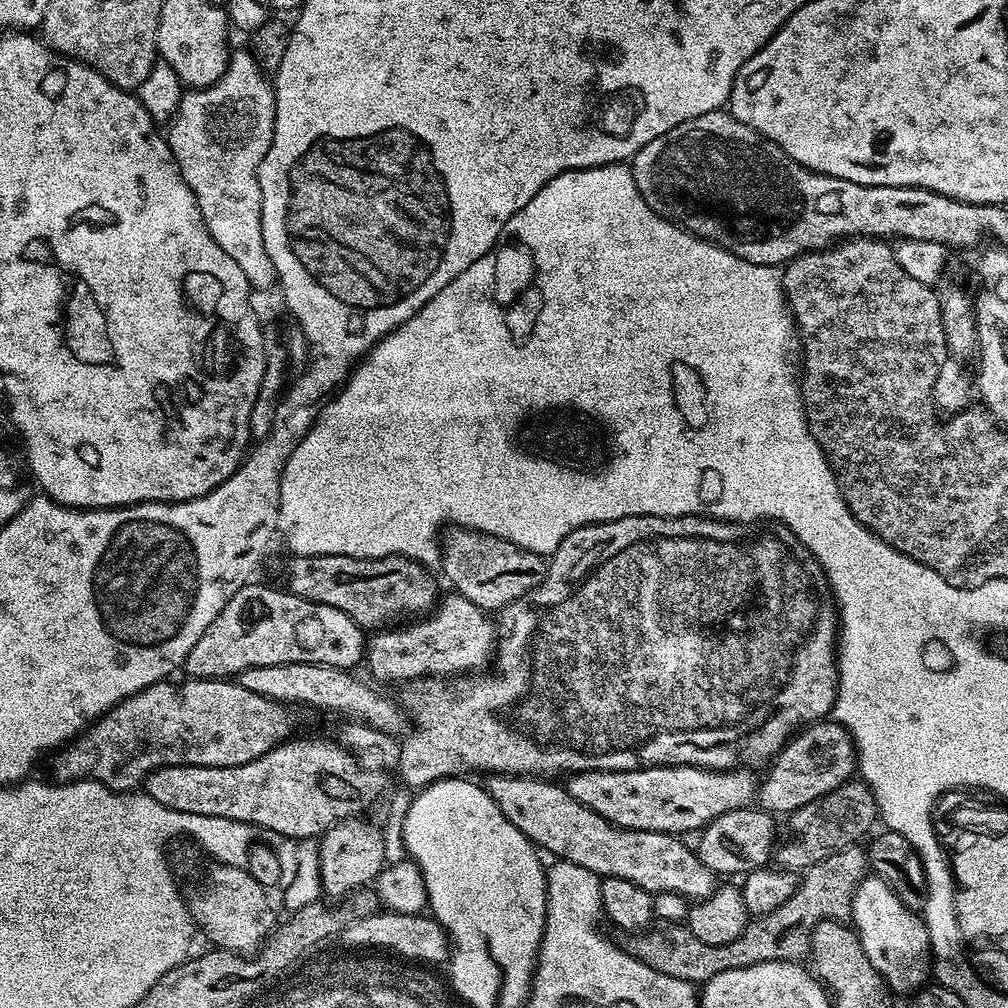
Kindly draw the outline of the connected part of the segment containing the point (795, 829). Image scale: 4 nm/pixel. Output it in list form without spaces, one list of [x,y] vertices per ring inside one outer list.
[[[861,780],[848,781],[789,815],[788,838],[775,847],[773,861],[779,869],[802,872],[838,850],[853,847],[860,838],[865,839],[878,817],[876,800],[867,784]]]

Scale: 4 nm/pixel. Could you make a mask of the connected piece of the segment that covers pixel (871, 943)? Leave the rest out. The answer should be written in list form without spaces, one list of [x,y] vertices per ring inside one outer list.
[[[875,874],[865,876],[854,894],[850,920],[862,942],[862,950],[866,950],[866,958],[870,958],[874,970],[882,974],[893,993],[911,994],[929,979],[930,949],[924,917],[902,906],[898,894],[882,878]]]

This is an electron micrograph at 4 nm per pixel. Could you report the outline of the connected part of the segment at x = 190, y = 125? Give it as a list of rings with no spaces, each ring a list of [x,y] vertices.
[[[246,50],[246,52],[233,51],[229,55],[228,68],[222,74],[222,78],[218,78],[218,82],[214,82],[209,88],[194,88],[185,91],[181,95],[180,105],[175,116],[172,117],[166,128],[166,139],[172,151],[172,156],[176,160],[176,165],[182,174],[182,178],[190,186],[190,190],[202,210],[202,218],[206,222],[206,226],[210,230],[214,242],[218,242],[218,246],[222,246],[222,250],[226,250],[226,254],[230,254],[230,258],[234,258],[234,263],[242,269],[242,274],[246,274],[246,282],[249,289],[252,290],[256,290],[256,288],[268,288],[271,284],[273,287],[278,280],[276,271],[274,270],[274,262],[270,262],[270,254],[266,254],[266,242],[262,238],[262,190],[260,189],[260,163],[262,162],[262,158],[266,158],[266,150],[270,150],[270,142],[272,141],[275,125],[276,94],[273,85],[270,83],[266,72],[260,67],[259,62],[253,56],[253,53]]]

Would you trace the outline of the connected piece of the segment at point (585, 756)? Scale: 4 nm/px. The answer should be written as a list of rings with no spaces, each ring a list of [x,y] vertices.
[[[631,516],[631,517],[630,517],[630,518],[618,518],[618,519],[617,519],[617,520],[608,520],[608,521],[607,521],[607,522],[606,522],[606,523],[605,523],[605,524],[588,524],[588,525],[587,525],[587,526],[586,526],[586,527],[584,527],[584,528],[579,528],[579,529],[578,529],[578,530],[574,530],[574,531],[573,531],[573,532],[572,532],[572,533],[571,533],[571,534],[570,534],[570,535],[568,535],[568,536],[567,536],[567,538],[566,538],[566,539],[564,539],[564,541],[562,541],[562,543],[561,543],[561,544],[559,544],[559,545],[558,545],[558,546],[557,546],[557,547],[556,547],[556,549],[554,549],[554,551],[553,551],[553,552],[552,552],[552,553],[551,553],[551,556],[550,556],[550,559],[549,559],[549,560],[548,560],[548,561],[547,561],[547,565],[548,565],[548,573],[547,573],[547,574],[546,574],[546,578],[545,578],[545,579],[544,579],[544,581],[543,581],[543,582],[542,582],[542,583],[540,583],[540,585],[539,585],[539,586],[537,586],[537,587],[536,587],[536,588],[535,588],[535,589],[534,589],[534,590],[530,590],[530,591],[529,591],[529,592],[528,592],[528,593],[527,593],[527,594],[525,594],[525,596],[523,596],[523,597],[522,597],[522,598],[518,598],[518,599],[517,599],[517,600],[515,600],[515,601],[514,601],[514,602],[510,602],[510,603],[509,603],[509,604],[507,604],[507,605],[506,605],[506,607],[505,607],[505,608],[501,608],[501,609],[499,609],[499,612],[498,612],[498,615],[497,615],[497,616],[500,616],[500,617],[498,617],[498,618],[497,618],[497,617],[495,617],[495,620],[494,620],[494,623],[495,623],[495,625],[496,625],[496,627],[497,627],[497,629],[498,629],[498,643],[497,643],[497,646],[496,646],[496,651],[495,651],[495,653],[494,653],[494,668],[495,668],[495,664],[496,664],[496,672],[492,672],[492,671],[493,671],[493,670],[488,670],[488,671],[485,671],[485,672],[484,672],[484,673],[483,673],[483,674],[472,674],[472,675],[469,675],[469,676],[468,676],[468,677],[467,677],[467,678],[464,678],[464,679],[461,679],[461,680],[460,680],[460,681],[459,681],[459,682],[456,682],[456,683],[460,683],[460,682],[461,682],[461,684],[456,684],[456,685],[454,685],[454,686],[453,686],[453,688],[452,688],[452,689],[450,689],[450,688],[443,688],[443,686],[442,686],[442,685],[440,685],[440,684],[443,684],[443,683],[441,683],[441,681],[440,681],[440,680],[439,680],[439,679],[436,679],[436,678],[432,678],[432,679],[428,679],[428,678],[421,678],[421,679],[419,679],[419,680],[409,680],[409,681],[407,681],[407,683],[405,683],[405,684],[404,684],[404,685],[403,685],[403,687],[401,687],[401,688],[404,688],[404,689],[402,689],[402,690],[401,690],[401,692],[400,692],[400,696],[401,696],[401,697],[400,697],[400,696],[399,696],[399,699],[400,699],[400,700],[401,700],[401,701],[402,701],[402,708],[403,708],[403,711],[404,711],[404,712],[405,712],[405,713],[406,713],[406,716],[407,716],[407,719],[408,719],[408,716],[409,716],[409,718],[410,718],[410,719],[412,719],[412,724],[413,724],[413,726],[414,726],[414,727],[416,727],[416,729],[414,729],[414,730],[413,730],[413,732],[412,732],[412,733],[410,733],[410,734],[409,734],[409,736],[408,736],[408,737],[406,737],[406,736],[407,736],[407,735],[405,735],[405,736],[404,736],[404,737],[403,737],[403,739],[401,739],[401,740],[400,740],[400,763],[399,763],[399,765],[398,765],[398,773],[399,773],[399,772],[400,772],[400,780],[401,780],[401,782],[402,782],[402,783],[400,783],[400,784],[401,784],[401,785],[403,785],[403,787],[404,787],[404,788],[405,788],[405,789],[408,789],[408,790],[419,790],[419,789],[422,789],[422,788],[424,788],[424,787],[426,787],[426,786],[427,786],[427,784],[432,784],[432,783],[434,783],[434,782],[435,782],[435,781],[436,781],[436,780],[446,780],[446,779],[449,779],[449,778],[460,778],[460,777],[463,777],[463,776],[464,776],[464,775],[465,775],[465,774],[476,774],[476,773],[472,773],[472,772],[484,772],[484,773],[483,773],[483,774],[507,774],[507,775],[509,775],[509,776],[518,776],[518,775],[521,775],[521,776],[531,776],[531,777],[536,777],[536,778],[540,778],[540,777],[543,777],[543,776],[544,776],[544,775],[545,775],[545,774],[552,774],[552,773],[548,773],[548,772],[564,772],[564,773],[563,773],[563,774],[575,774],[575,773],[578,773],[578,772],[625,772],[625,771],[626,771],[626,770],[638,770],[638,769],[639,769],[639,768],[654,768],[654,767],[656,767],[656,765],[658,765],[658,764],[693,764],[693,766],[694,766],[694,767],[695,767],[695,768],[711,768],[711,769],[713,769],[713,770],[732,770],[732,769],[735,769],[735,768],[736,768],[736,767],[737,767],[737,765],[739,765],[739,764],[736,764],[736,763],[738,763],[738,762],[739,762],[739,760],[740,760],[740,759],[744,759],[744,760],[749,760],[749,762],[750,762],[750,763],[752,763],[752,764],[760,764],[760,763],[762,763],[762,762],[763,762],[763,760],[765,760],[765,762],[768,762],[768,761],[771,761],[771,760],[772,760],[772,759],[773,759],[773,757],[775,757],[775,755],[776,755],[776,753],[777,753],[777,752],[779,752],[779,751],[780,751],[780,749],[781,749],[781,748],[783,748],[783,747],[784,747],[784,745],[785,745],[785,744],[787,744],[787,743],[788,743],[788,741],[789,741],[789,739],[790,739],[790,737],[791,737],[791,736],[792,736],[792,735],[793,735],[793,733],[795,733],[795,732],[796,732],[796,731],[797,731],[797,730],[800,730],[800,729],[803,729],[803,728],[804,728],[804,727],[805,727],[805,726],[807,726],[807,725],[809,725],[809,724],[811,724],[811,723],[813,723],[813,722],[820,722],[820,721],[823,721],[823,720],[824,720],[824,719],[825,719],[825,717],[827,717],[827,716],[828,716],[828,715],[829,715],[829,713],[831,713],[831,710],[832,710],[832,707],[833,707],[833,706],[834,706],[834,702],[835,702],[835,701],[836,701],[836,658],[837,658],[837,655],[838,655],[838,609],[837,609],[837,607],[836,607],[836,605],[835,605],[835,603],[834,603],[834,597],[833,597],[833,595],[832,595],[832,589],[831,589],[831,588],[829,588],[829,586],[828,586],[828,579],[826,579],[826,577],[824,577],[824,570],[823,570],[823,568],[821,568],[821,567],[820,567],[820,564],[819,564],[819,562],[818,562],[818,561],[817,561],[817,560],[815,560],[815,559],[814,559],[814,558],[813,558],[813,556],[812,556],[812,552],[811,552],[811,551],[810,551],[810,549],[809,549],[809,548],[807,548],[807,546],[805,546],[805,545],[804,545],[804,544],[803,544],[803,543],[802,543],[802,542],[801,542],[801,541],[800,541],[800,539],[799,539],[799,538],[797,538],[797,536],[795,536],[795,535],[794,535],[794,534],[793,534],[793,532],[792,532],[792,531],[791,531],[791,530],[789,530],[789,529],[788,529],[788,527],[786,527],[786,526],[785,526],[785,524],[782,524],[782,523],[779,523],[779,522],[753,522],[753,523],[750,523],[750,524],[737,524],[737,523],[735,523],[735,522],[733,522],[733,521],[731,521],[731,520],[729,520],[729,519],[727,519],[727,518],[713,518],[713,517],[710,517],[710,516]]]

